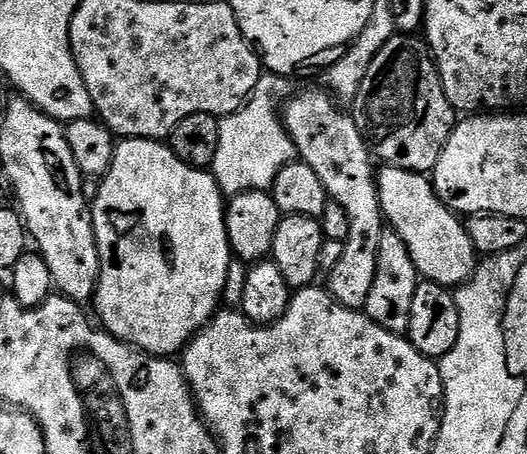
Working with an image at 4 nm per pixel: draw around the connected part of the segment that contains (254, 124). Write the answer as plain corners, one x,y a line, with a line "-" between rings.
265,73
258,80
250,99
237,112
219,121
219,149
216,150
210,171
223,195
232,197
248,190
265,192
273,187
276,174
280,174
284,166
295,163
294,143
286,132
277,107
274,108
274,98
289,93
288,84
285,77

